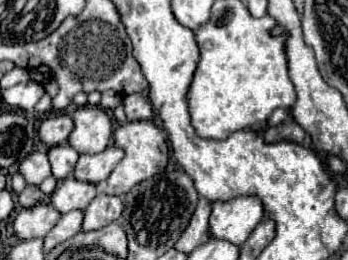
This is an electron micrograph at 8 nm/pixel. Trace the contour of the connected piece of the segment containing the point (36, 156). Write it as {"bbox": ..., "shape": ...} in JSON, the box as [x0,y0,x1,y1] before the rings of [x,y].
{"bbox":[18,152,50,186],"shape":[[[32,152],[18,168],[18,172],[26,178],[28,184],[38,186],[44,178],[50,176],[50,162],[44,152]]]}

